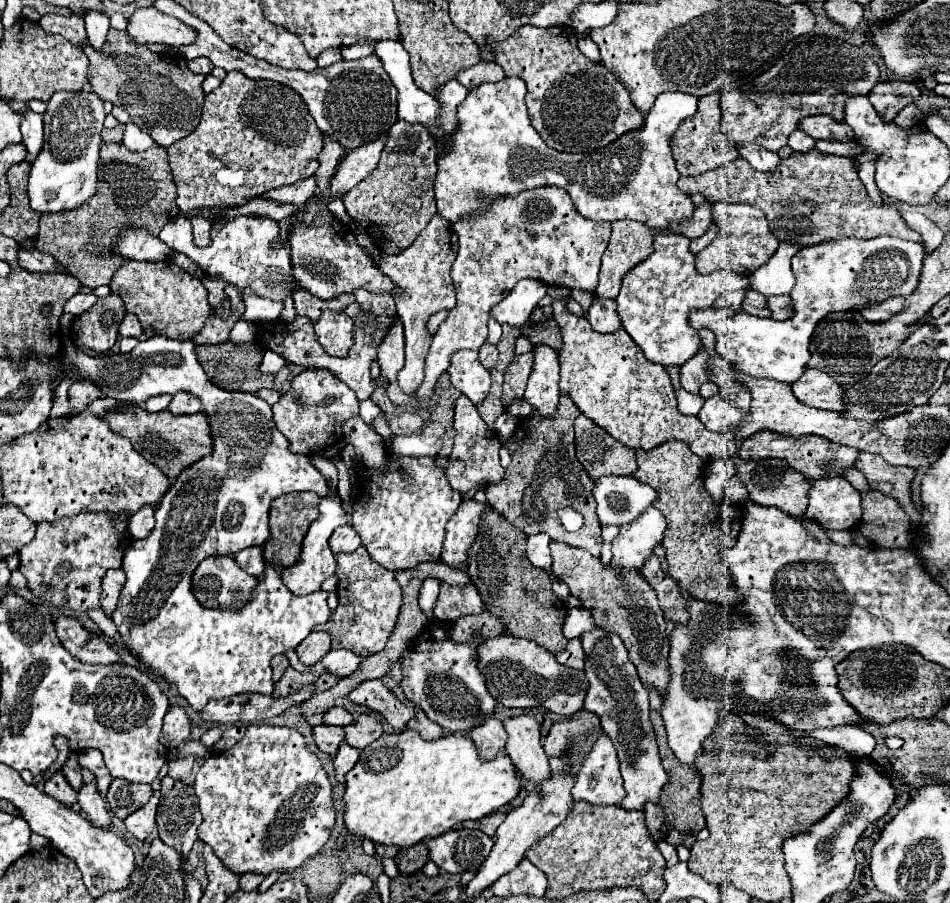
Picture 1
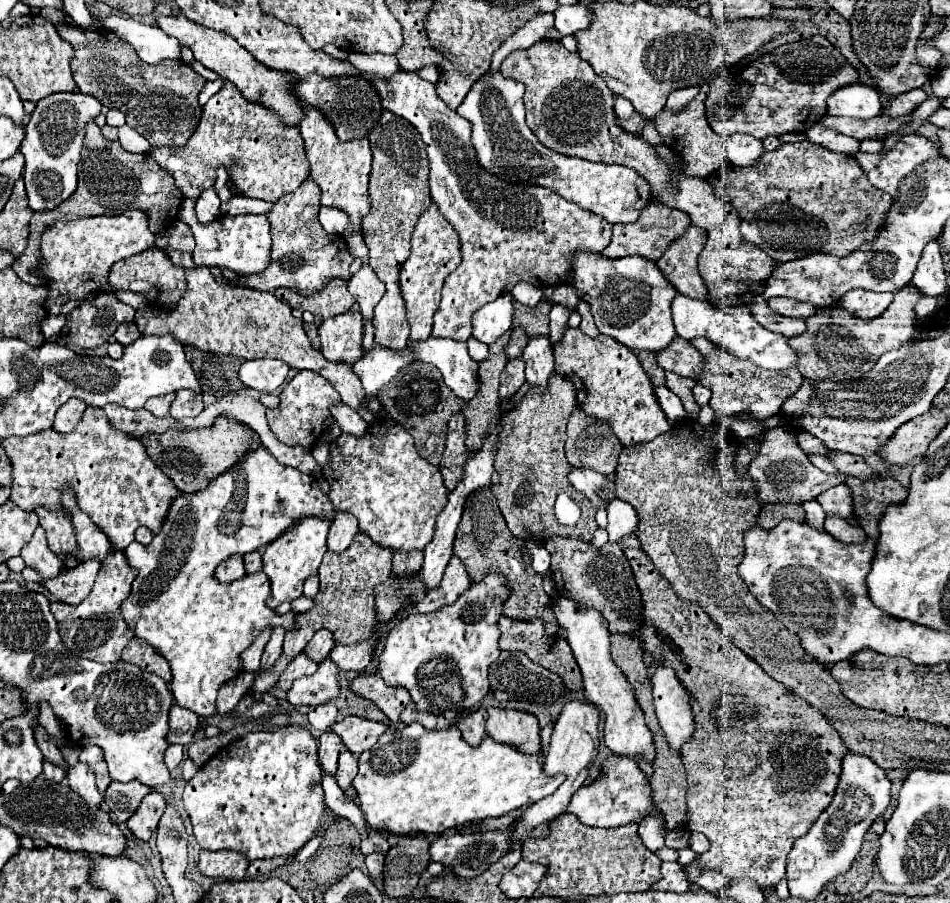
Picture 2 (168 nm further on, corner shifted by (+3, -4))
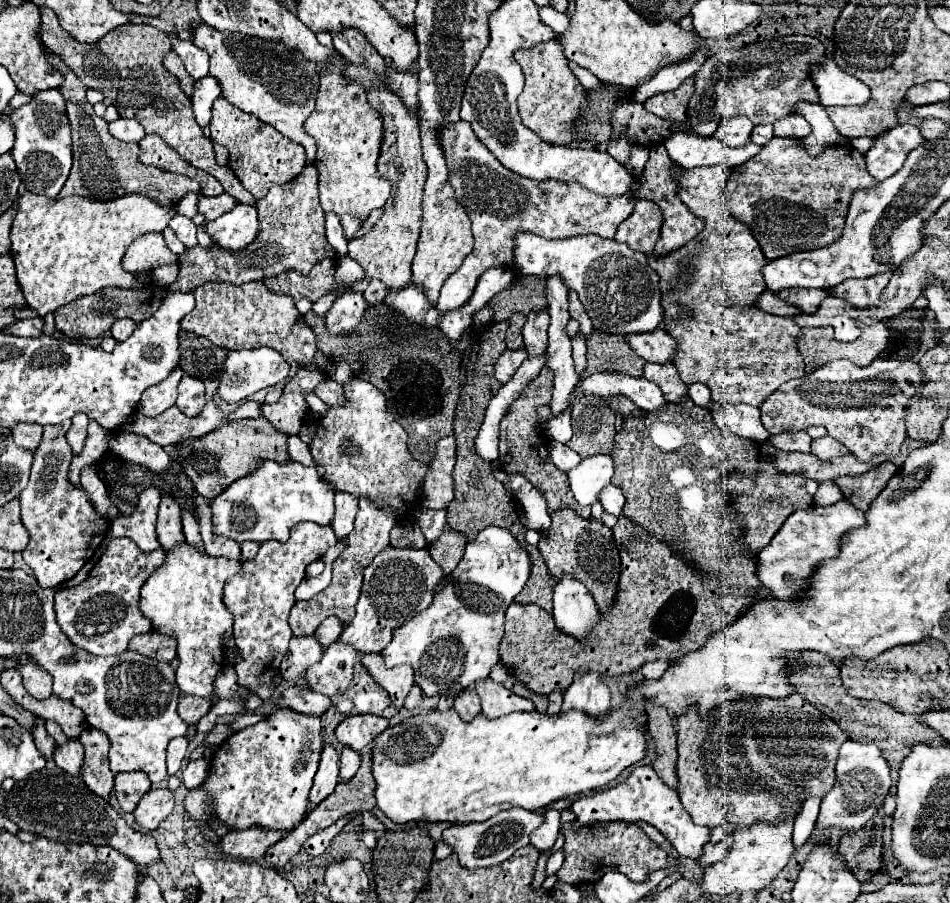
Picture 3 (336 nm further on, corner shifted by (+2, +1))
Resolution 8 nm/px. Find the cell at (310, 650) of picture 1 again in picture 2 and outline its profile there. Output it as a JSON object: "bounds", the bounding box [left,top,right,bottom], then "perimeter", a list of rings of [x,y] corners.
{"bounds":[304,629,334,663],"perimeter":[[[320,629],[320,631],[310,639],[310,643],[306,645],[304,653],[306,653],[308,657],[312,657],[316,663],[320,663],[320,661],[324,661],[324,659],[330,655],[332,647],[334,647],[332,633],[330,633],[328,629]]]}

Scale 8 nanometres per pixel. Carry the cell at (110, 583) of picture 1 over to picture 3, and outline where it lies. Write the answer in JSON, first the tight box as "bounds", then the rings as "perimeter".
{"bounds":[55,538,165,656],"perimeter":[[[105,538],[103,544],[105,544],[105,556],[101,556],[101,560],[97,560],[97,564],[89,572],[87,580],[77,584],[77,586],[73,586],[73,588],[65,588],[65,590],[55,594],[55,614],[57,614],[57,622],[59,622],[61,630],[65,632],[65,636],[77,648],[83,648],[83,650],[87,650],[91,654],[97,654],[97,656],[113,656],[113,654],[125,652],[127,650],[127,642],[135,634],[143,634],[143,632],[151,630],[149,620],[141,614],[141,610],[137,606],[139,588],[163,564],[165,550],[157,548],[155,552],[145,554],[129,538]]]}

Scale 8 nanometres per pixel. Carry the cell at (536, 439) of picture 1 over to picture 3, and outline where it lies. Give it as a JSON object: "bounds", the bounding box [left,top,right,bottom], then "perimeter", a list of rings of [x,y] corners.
{"bounds":[499,368,591,518],"perimeter":[[[543,368],[539,372],[539,376],[527,384],[527,388],[521,392],[521,396],[511,404],[509,412],[505,414],[505,418],[501,420],[501,438],[499,438],[499,462],[501,468],[505,472],[519,472],[521,476],[525,476],[547,500],[549,506],[549,514],[553,514],[553,510],[561,510],[561,508],[571,508],[577,514],[581,514],[583,518],[591,518],[591,506],[581,506],[571,488],[569,488],[569,480],[567,474],[563,474],[561,470],[557,470],[557,466],[549,460],[549,436],[543,434],[539,428],[539,416],[537,416],[537,408],[541,406],[549,406],[551,404],[551,396],[553,396],[553,372],[549,372],[549,368]]]}

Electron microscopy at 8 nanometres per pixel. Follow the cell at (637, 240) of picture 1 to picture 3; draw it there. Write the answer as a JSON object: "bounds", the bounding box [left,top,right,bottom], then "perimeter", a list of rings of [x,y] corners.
{"bounds":[615,198,663,256],"perimeter":[[[639,198],[635,202],[633,214],[627,220],[623,220],[623,224],[619,224],[615,240],[625,242],[633,250],[649,256],[653,254],[655,242],[659,238],[661,220],[663,220],[661,208],[657,208],[657,204],[653,204],[651,200]]]}

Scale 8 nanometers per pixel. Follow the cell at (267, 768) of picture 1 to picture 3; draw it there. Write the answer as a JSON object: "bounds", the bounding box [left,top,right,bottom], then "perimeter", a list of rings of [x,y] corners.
{"bounds":[185,708,323,832],"perimeter":[[[283,708],[271,714],[267,720],[261,720],[253,726],[235,732],[215,750],[209,764],[209,776],[201,786],[187,792],[185,810],[191,816],[191,820],[201,828],[217,822],[227,826],[229,830],[245,830],[259,826],[291,832],[305,818],[309,806],[309,790],[313,786],[313,776],[317,772],[321,748],[323,748],[321,718]]]}

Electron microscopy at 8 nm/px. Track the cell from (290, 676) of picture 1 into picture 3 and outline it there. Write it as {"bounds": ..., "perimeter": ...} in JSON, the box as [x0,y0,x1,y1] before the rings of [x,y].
{"bounds":[281,636,323,680],"perimeter":[[[313,636],[305,638],[291,638],[289,650],[283,656],[281,662],[281,676],[283,680],[295,680],[299,678],[309,666],[313,666],[317,660],[321,660],[323,648],[317,644]]]}

